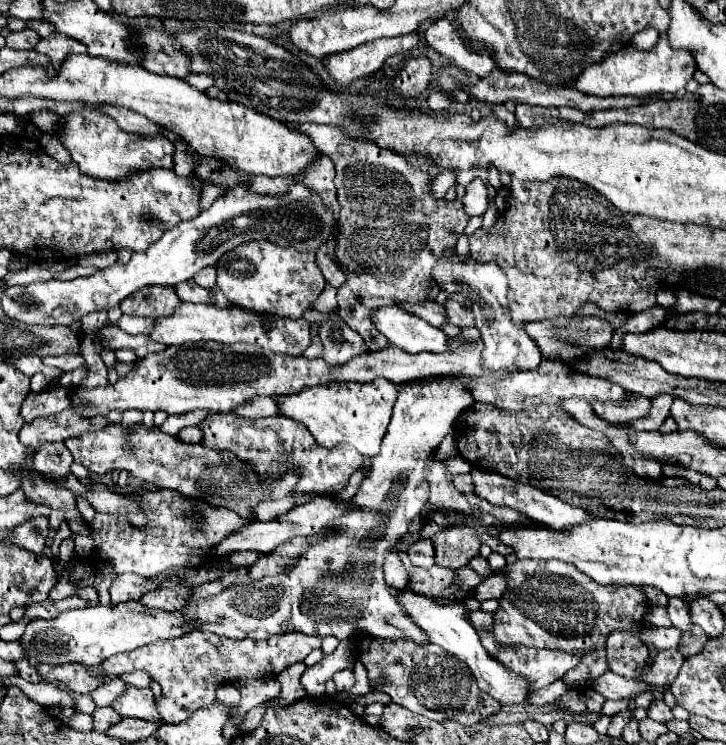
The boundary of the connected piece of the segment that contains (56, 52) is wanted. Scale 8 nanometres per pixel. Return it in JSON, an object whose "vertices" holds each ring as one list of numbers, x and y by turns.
{"vertices":[[53,34,49,38,43,38,35,46,35,50,41,52,41,54,47,54,51,58,51,64,59,70,67,56,71,56,71,54,85,54,87,46,81,44,81,42,77,42,77,40,73,40,73,38,69,38,69,36]]}

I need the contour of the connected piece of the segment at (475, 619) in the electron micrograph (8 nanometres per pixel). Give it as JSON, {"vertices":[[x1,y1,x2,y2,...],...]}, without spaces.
{"vertices":[[477,610,477,612,471,612,469,616,475,628,484,631,492,631,493,616,491,616,491,614,485,614,485,612]]}

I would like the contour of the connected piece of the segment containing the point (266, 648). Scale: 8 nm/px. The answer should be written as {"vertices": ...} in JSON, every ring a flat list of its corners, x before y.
{"vertices":[[191,632,175,640,155,642,133,650,133,652,113,655,103,662,105,676,93,678,85,668,59,668,49,664,39,664,37,670,51,684,65,684,77,694,91,694,97,686,115,680,123,672,145,670,155,682,161,684,161,702,157,710,167,724,177,724,189,718,197,708,215,702,217,686,233,682,237,678,271,678,277,676,287,666,301,662,311,650,321,648,321,638,311,638,299,632,289,636,273,636,267,640,231,640,209,632]]}

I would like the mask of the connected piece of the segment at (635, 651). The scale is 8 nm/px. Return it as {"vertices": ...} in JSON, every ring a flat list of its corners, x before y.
{"vertices":[[613,632,607,640,607,662,615,674,641,680,647,656,647,646,629,632]]}

